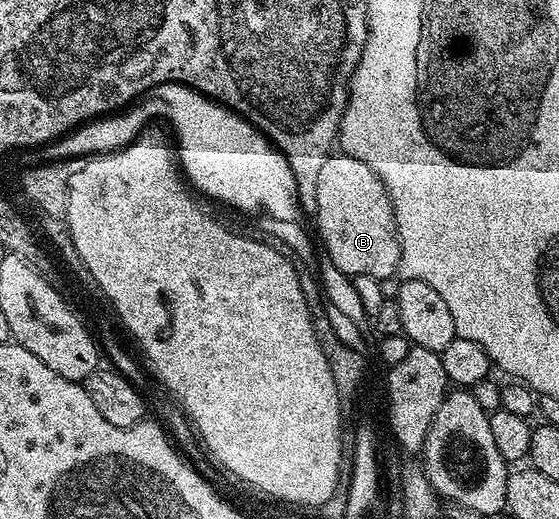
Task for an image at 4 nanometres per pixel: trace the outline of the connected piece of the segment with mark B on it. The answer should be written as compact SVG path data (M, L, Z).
M342 152L332 153L321 164L321 173L317 179L317 208L313 221L319 225L319 238L323 241L326 257L331 258L333 264L341 272L357 276L373 276L380 280L395 278L399 273L401 260L401 244L397 232L397 220L393 212L393 204L389 200L389 192L383 186L383 181L369 168L369 164L358 162L356 158Z

